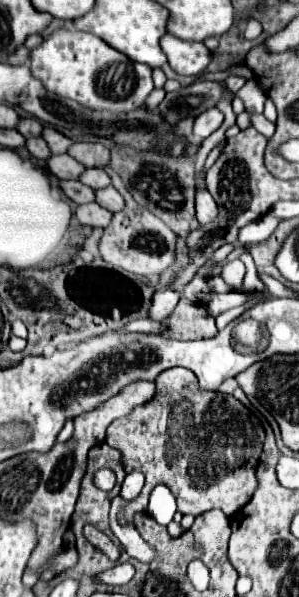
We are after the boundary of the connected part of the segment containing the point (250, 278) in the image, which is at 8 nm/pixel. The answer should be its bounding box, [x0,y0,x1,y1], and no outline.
[239,253,265,292]

